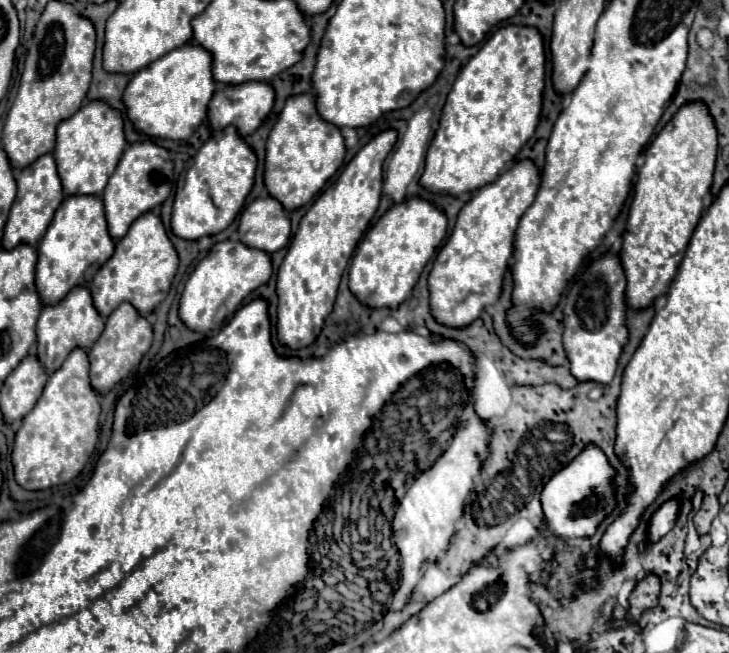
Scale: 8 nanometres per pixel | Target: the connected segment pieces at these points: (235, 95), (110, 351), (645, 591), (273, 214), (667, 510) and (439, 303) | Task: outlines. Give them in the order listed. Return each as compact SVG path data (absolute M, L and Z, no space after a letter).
M243 83L239 87L223 87L221 85L213 93L213 97L209 101L209 107L207 107L209 109L207 111L209 127L211 127L211 131L221 131L221 129L233 125L237 129L239 137L247 137L269 115L271 107L273 107L273 99L275 99L275 93L267 83Z
M121 303L105 321L105 331L97 339L97 343L87 351L91 363L91 387L97 393L109 393L121 379L125 379L135 365L149 351L153 341L153 327L141 317L131 303Z
M649 575L647 579L643 579L643 583L639 583L639 587L635 587L635 595L631 595L631 615L635 615L635 619L639 619L639 615L649 609L655 607L659 597L659 579L655 579L655 575Z
M273 197L255 199L243 209L237 233L243 245L265 253L275 253L287 245L291 221L281 203Z
M675 499L667 501L665 505L659 507L659 511L653 515L651 525L649 525L651 539L661 539L667 531L671 531L673 523L677 519L677 509L679 509L679 503Z
M519 161L497 181L473 193L471 201L459 211L453 233L437 253L427 279L429 307L437 323L463 329L471 325L485 305L495 303L501 295L503 275L513 255L513 237L525 209L533 203L539 189L539 171L531 161Z

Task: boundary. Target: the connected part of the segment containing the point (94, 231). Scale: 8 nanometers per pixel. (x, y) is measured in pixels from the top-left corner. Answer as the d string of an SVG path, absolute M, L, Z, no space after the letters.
M73 195L65 197L61 207L37 245L37 265L35 265L35 285L43 305L55 305L73 287L89 285L99 267L113 255L115 243L107 233L107 221L103 203L93 195Z

